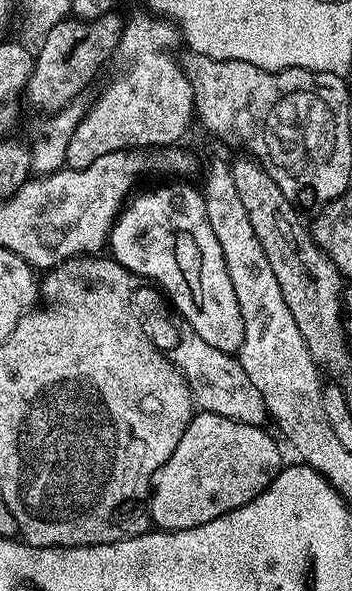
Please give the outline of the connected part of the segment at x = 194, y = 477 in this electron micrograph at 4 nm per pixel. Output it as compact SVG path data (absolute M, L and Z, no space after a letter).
M194 413L175 452L155 472L147 513L157 530L190 530L259 496L283 468L277 442L261 426Z

